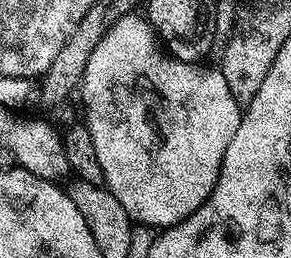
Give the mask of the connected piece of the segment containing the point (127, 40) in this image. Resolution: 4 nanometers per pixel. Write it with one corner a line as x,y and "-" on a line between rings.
137,16
121,17
103,35
103,39
99,39
99,47
95,47
95,51
91,51
91,59
87,59
87,71
81,80
79,94
85,100
83,121
91,131
95,155
99,155
99,167
103,167
107,188
134,222
145,227
168,227
190,217
211,195
219,179
223,155
227,155
227,147
231,143
229,133
235,135
233,125
241,125
243,109
240,105
233,109
237,100
229,101
232,95
225,97
225,125
221,125
221,129
213,129
209,137
205,137
205,133
197,133
197,129
193,129
193,133
189,133
189,129
181,133
178,125
169,125
164,118
167,104
161,98
162,90
145,76
145,65
153,61
149,53
153,53
153,41
158,36
155,33
149,37
153,26
144,16

